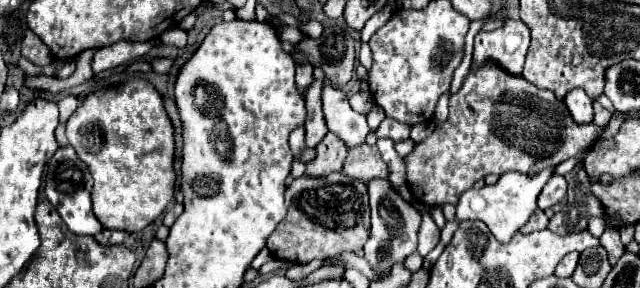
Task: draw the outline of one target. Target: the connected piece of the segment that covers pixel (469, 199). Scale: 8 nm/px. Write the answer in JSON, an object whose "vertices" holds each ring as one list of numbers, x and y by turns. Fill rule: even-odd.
{"vertices":[[554,168,542,170,540,174,534,174,534,176,520,174,520,172,506,172,506,174,500,176,500,180,494,186,484,186,480,190,476,190,476,188,466,190,460,196,460,202,456,205,456,218,454,221,446,222,441,231,440,242,426,258,433,262,438,259,444,248,450,243,462,220,482,220,482,222,486,222,490,232,496,236,496,240,508,242,512,238,512,234,516,234,528,222,532,212,538,208,536,206,536,198,538,198,540,190,546,186,546,182,552,176,554,176]]}

